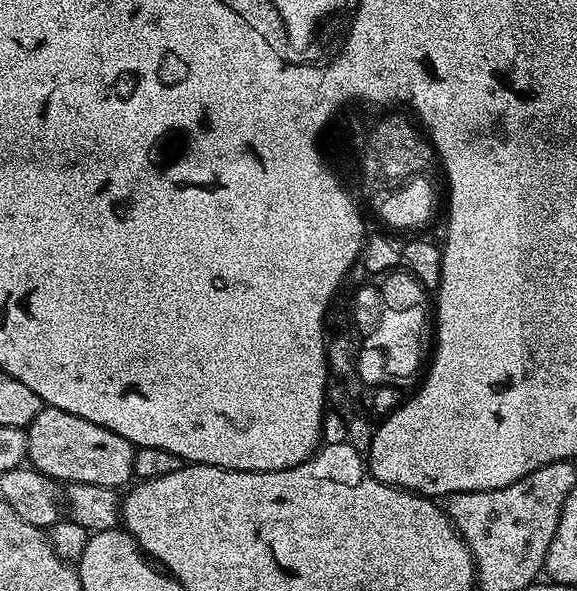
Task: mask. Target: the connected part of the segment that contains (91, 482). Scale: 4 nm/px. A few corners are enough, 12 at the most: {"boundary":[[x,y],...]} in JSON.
{"boundary":[[43,406],[28,463],[54,482],[121,490],[135,445]]}

